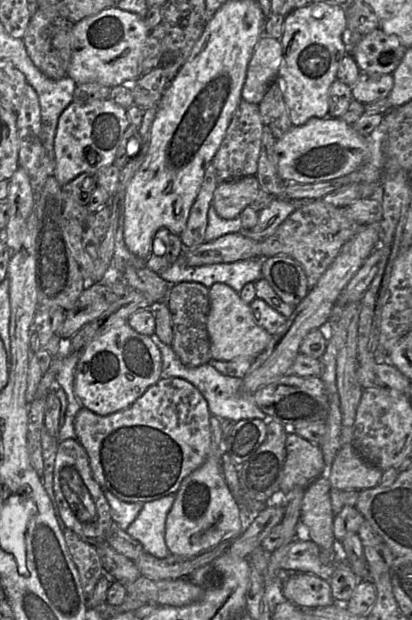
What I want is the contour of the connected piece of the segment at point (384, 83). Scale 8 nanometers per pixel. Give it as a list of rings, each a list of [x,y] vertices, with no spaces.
[[[361,72],[352,86],[352,96],[365,104],[388,97],[394,85],[392,74]]]

